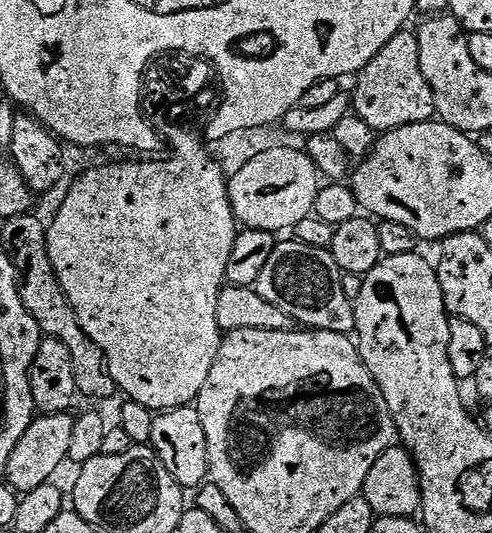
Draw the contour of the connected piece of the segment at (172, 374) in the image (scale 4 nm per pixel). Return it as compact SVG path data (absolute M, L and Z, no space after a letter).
M178 139L169 149L168 160L151 160L155 158L131 158L124 164L103 164L100 168L91 168L79 176L79 181L67 192L67 197L59 204L55 217L47 224L47 253L51 259L53 270L89 338L101 346L103 356L107 359L107 369L117 382L119 392L127 400L141 402L141 406L150 408L158 414L170 408L186 408L194 405L201 394L201 386L205 386L205 378L209 378L209 370L213 370L213 362L217 362L217 354L223 345L224 333L217 326L217 302L222 294L227 278L229 254L233 254L233 242L237 235L237 221L227 189L228 173L207 153L208 145L201 140L185 142Z

